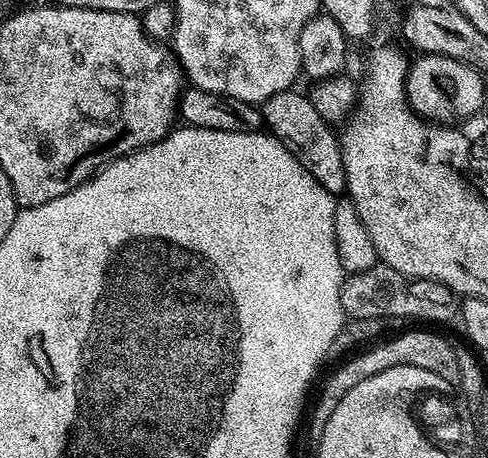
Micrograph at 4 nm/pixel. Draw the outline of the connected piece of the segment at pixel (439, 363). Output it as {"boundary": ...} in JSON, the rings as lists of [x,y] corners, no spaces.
{"boundary":[[[438,330],[403,331],[400,335],[393,336],[392,339],[385,339],[352,354],[350,358],[343,361],[348,361],[348,363],[341,364],[328,377],[327,384],[324,385],[323,392],[320,393],[319,400],[315,403],[315,412],[311,415],[312,440],[317,441],[321,437],[325,429],[325,421],[329,421],[329,417],[333,417],[333,409],[337,409],[337,401],[341,401],[341,397],[345,397],[345,393],[353,389],[353,385],[361,385],[361,381],[377,373],[385,373],[385,369],[413,365],[417,369],[429,369],[429,373],[437,373],[437,377],[441,377],[441,373],[447,373],[447,376],[443,378],[444,384],[449,379],[455,379],[455,384],[459,383],[459,367],[455,367],[455,355],[451,355],[451,347],[443,343],[443,333]]]}

